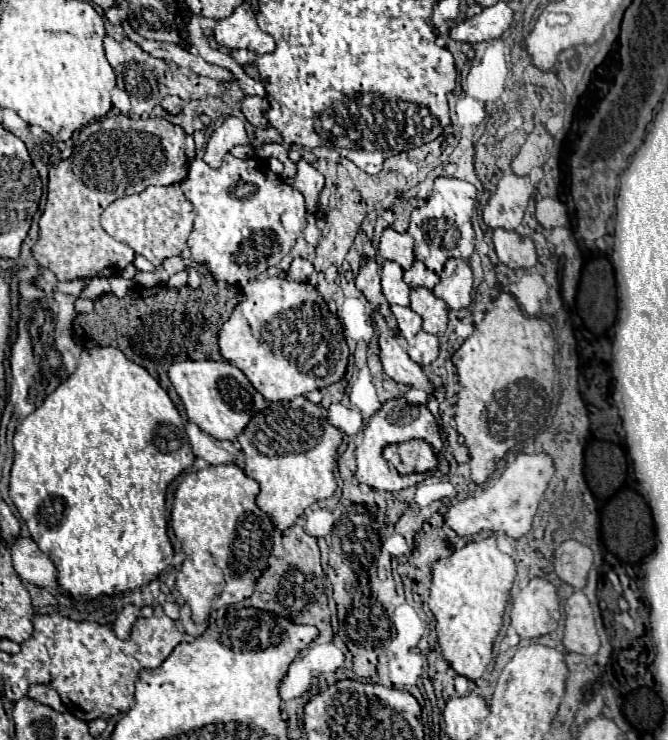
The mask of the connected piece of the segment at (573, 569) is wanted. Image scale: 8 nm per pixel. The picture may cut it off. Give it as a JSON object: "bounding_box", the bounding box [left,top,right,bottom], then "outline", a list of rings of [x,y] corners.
{"bounding_box":[555,539,593,589],"outline":[[[569,539],[569,541],[563,541],[557,549],[555,549],[555,575],[569,583],[573,589],[583,589],[585,583],[587,583],[587,571],[593,563],[593,551],[575,541],[575,539]]]}

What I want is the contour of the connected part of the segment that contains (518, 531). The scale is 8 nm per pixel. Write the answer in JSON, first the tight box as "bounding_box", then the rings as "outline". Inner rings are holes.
{"bounding_box":[445,453,553,539],"outline":[[[545,453],[535,455],[519,455],[499,477],[499,481],[493,487],[483,489],[475,497],[467,497],[455,505],[449,507],[445,513],[445,525],[451,527],[457,535],[469,537],[477,535],[481,531],[493,531],[493,533],[505,533],[511,539],[519,539],[531,531],[533,517],[537,513],[537,505],[547,489],[549,479],[553,477],[553,461]]]}

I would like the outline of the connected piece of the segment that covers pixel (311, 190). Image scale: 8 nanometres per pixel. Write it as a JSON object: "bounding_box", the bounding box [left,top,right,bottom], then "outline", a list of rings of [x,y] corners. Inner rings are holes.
{"bounding_box":[289,159,323,215],"outline":[[[301,159],[297,163],[297,175],[289,179],[289,185],[305,197],[307,215],[315,215],[319,193],[323,189],[323,175],[315,167],[311,167],[307,161]]]}

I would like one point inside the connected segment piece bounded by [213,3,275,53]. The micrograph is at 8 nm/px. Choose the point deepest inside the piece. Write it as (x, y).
(239, 31)

